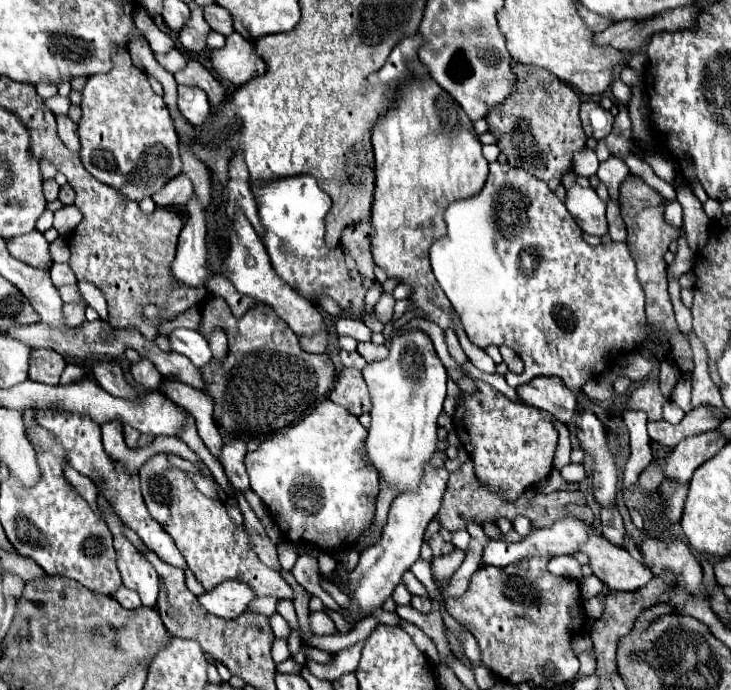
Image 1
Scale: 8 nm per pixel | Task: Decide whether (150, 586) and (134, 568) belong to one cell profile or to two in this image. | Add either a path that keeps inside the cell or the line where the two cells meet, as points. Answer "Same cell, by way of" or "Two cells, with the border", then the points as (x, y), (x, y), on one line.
Same cell, by way of (139, 578)

